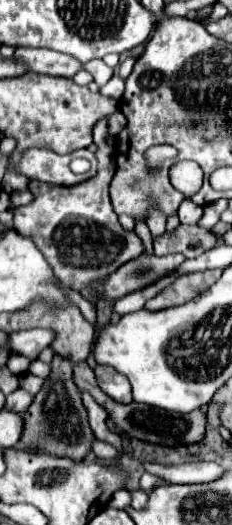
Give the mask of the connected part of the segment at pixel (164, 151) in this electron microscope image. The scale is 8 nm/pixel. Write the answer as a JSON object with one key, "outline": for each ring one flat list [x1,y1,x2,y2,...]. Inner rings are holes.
{"outline":[[168,145,152,147,152,149,148,149,146,157,148,157,150,167,154,169,154,167,160,165,160,161,164,161,164,159,174,159,174,157,176,157,176,149,174,149,174,147,168,147]]}

